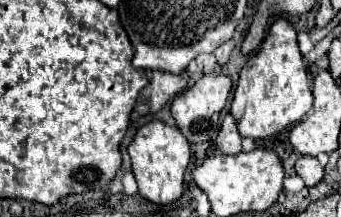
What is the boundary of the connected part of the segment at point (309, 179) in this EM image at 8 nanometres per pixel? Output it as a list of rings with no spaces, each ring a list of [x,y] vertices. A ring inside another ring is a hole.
[[[300,156],[294,164],[294,170],[304,180],[306,186],[316,186],[324,176],[324,168],[314,156]]]

